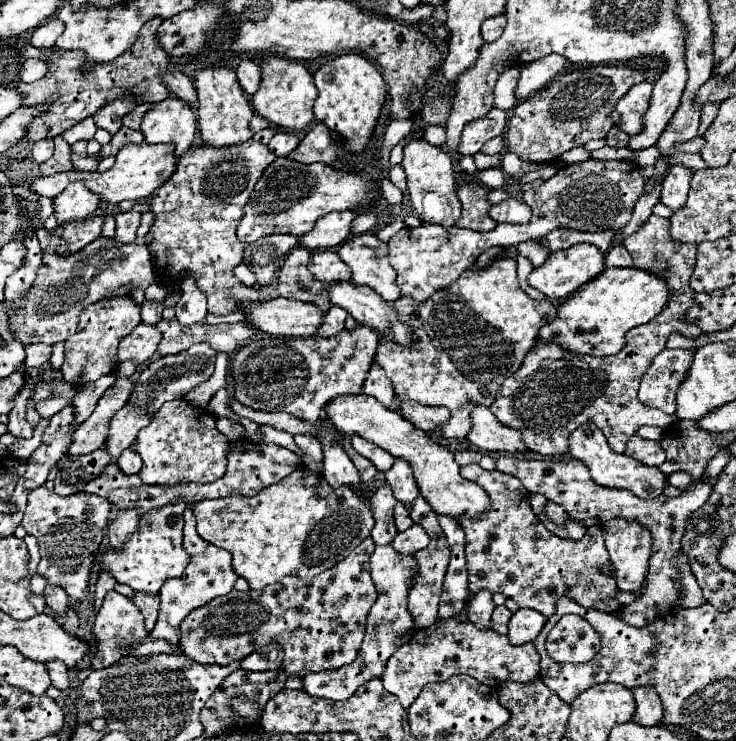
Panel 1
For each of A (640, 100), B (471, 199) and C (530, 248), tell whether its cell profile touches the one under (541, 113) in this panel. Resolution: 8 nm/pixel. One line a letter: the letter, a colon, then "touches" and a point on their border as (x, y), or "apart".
A: touches (620, 99)
B: apart
C: apart

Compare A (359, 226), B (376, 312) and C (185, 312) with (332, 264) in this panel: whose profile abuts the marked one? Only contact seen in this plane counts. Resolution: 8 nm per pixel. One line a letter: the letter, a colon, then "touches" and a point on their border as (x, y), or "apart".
A: apart
B: touches (338, 282)
C: apart

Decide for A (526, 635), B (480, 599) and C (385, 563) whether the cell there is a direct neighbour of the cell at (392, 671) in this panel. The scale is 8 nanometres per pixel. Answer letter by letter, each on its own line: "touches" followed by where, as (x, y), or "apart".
A: touches (516, 645)
B: touches (478, 627)
C: touches (394, 652)

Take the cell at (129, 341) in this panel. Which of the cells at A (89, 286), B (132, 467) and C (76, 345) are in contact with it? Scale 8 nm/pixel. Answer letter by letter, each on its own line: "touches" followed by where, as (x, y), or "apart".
A: apart
B: apart
C: touches (122, 339)

